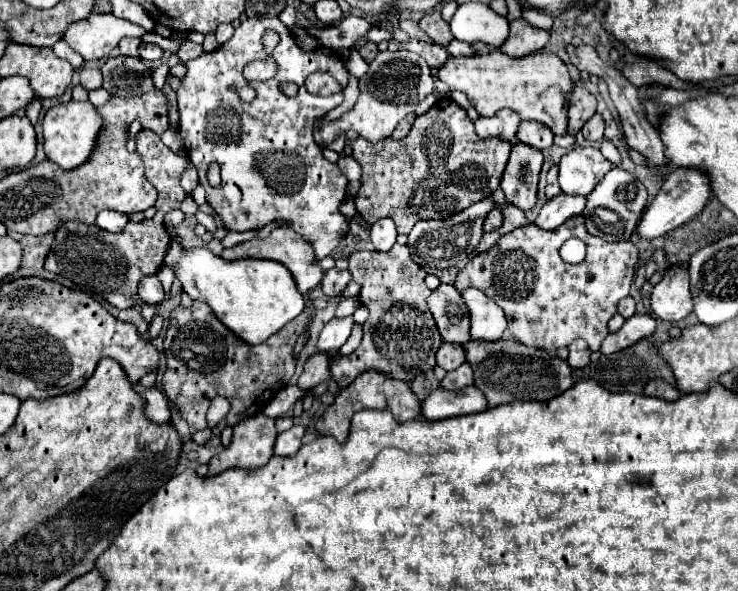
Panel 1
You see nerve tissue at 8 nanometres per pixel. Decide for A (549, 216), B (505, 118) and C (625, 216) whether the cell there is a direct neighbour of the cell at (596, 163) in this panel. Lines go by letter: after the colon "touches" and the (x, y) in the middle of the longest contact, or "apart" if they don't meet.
A: touches (573, 195)
B: apart
C: touches (599, 182)

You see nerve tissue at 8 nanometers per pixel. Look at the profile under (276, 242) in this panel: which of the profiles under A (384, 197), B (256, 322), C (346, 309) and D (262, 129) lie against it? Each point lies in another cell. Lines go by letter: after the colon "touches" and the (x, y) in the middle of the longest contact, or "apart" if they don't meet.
A: apart
B: touches (270, 260)
C: apart
D: touches (305, 241)

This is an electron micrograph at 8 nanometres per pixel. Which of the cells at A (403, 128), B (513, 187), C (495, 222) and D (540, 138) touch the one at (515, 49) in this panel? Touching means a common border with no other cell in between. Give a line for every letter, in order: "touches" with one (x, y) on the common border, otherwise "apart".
A: apart
B: apart
C: apart
D: apart

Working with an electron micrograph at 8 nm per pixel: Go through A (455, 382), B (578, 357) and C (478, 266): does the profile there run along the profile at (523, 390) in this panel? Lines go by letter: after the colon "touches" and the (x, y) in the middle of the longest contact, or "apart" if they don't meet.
A: touches (472, 370)
B: touches (570, 365)
C: touches (531, 346)

